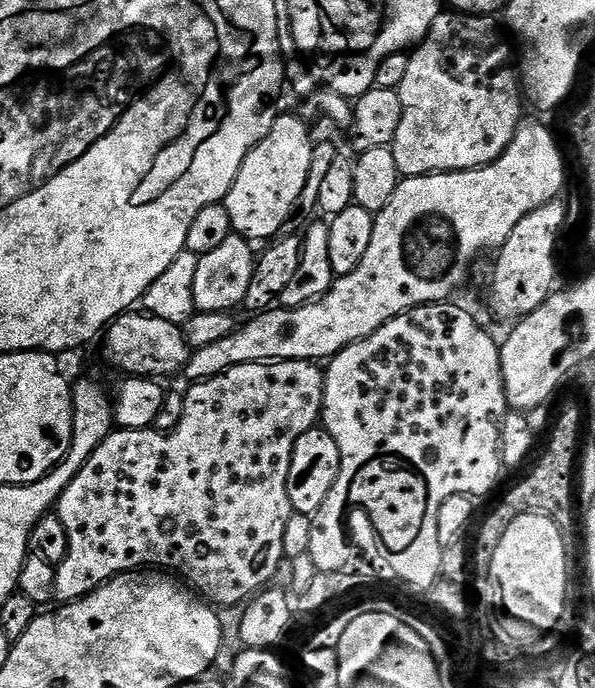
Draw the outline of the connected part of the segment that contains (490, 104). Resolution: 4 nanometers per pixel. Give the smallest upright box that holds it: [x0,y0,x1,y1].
[390,11,522,177]

